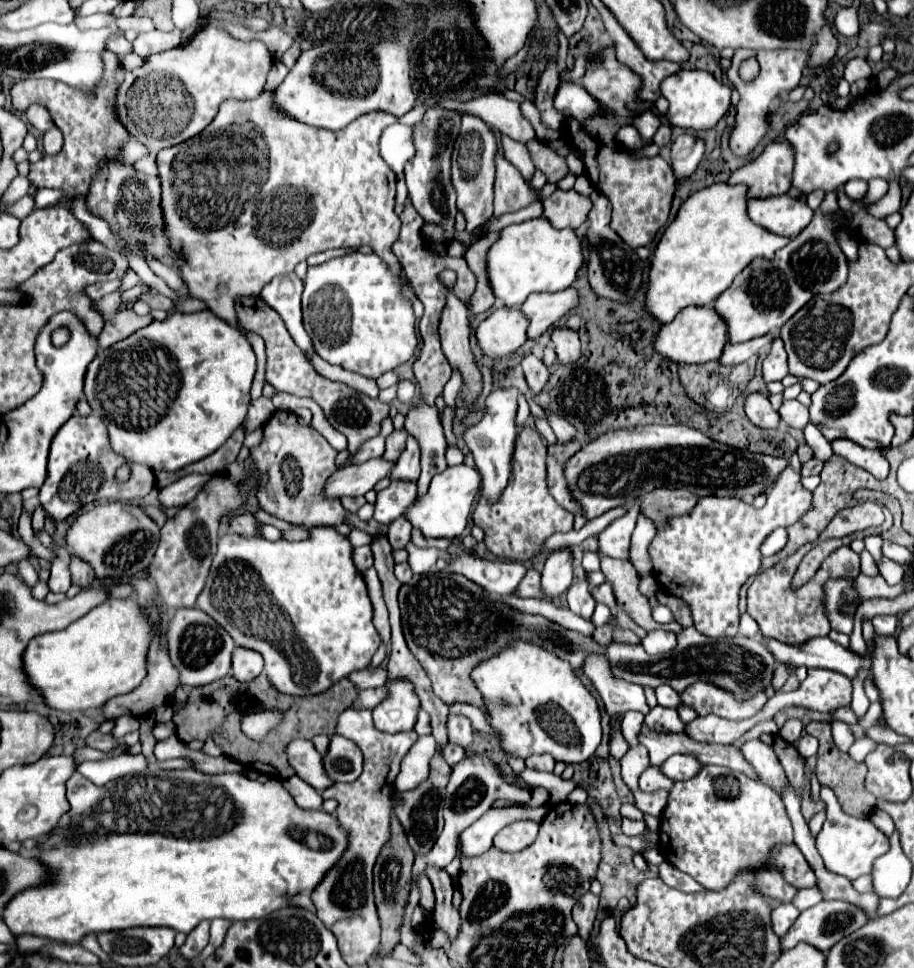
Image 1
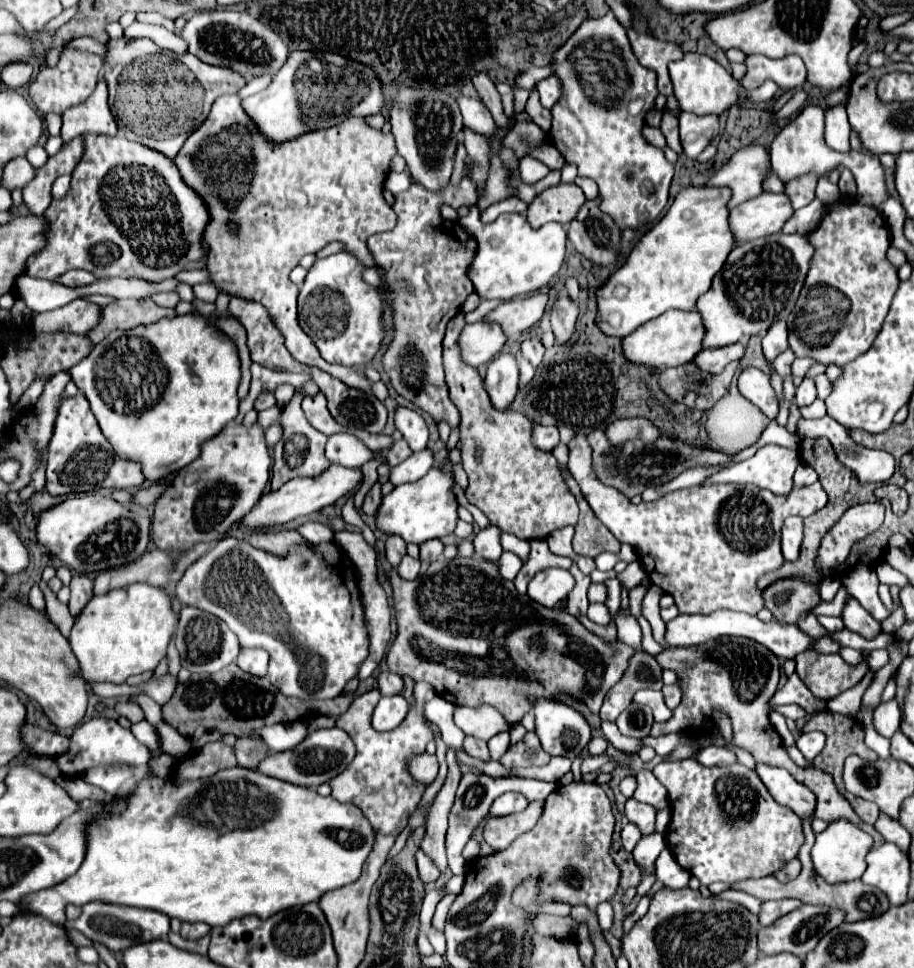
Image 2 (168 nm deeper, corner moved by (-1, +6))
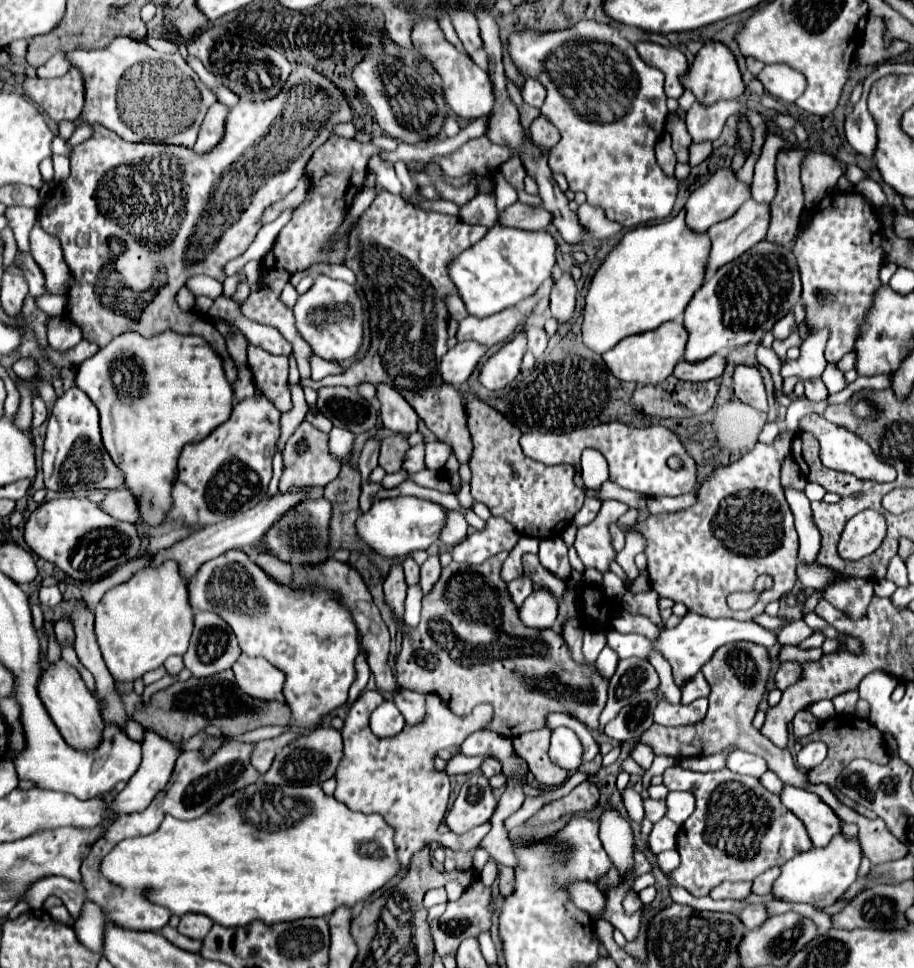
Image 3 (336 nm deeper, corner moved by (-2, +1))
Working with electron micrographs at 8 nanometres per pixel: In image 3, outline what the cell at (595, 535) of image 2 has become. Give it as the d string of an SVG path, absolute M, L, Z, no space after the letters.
M610 524L610 536L612 536L612 546L616 552L620 552L624 548L624 532L618 524Z

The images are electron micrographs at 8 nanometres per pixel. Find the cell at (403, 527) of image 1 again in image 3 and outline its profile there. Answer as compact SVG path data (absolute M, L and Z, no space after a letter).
M400 564L390 566L390 572L384 582L384 596L386 596L386 604L390 606L392 614L396 618L402 618L404 598L406 598L406 582L404 582L404 570Z

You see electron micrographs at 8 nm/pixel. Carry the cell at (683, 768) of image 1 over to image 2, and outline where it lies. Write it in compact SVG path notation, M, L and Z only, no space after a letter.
M711 745L711 747L703 747L699 751L697 761L701 765L705 765L705 767L713 767L713 765L721 767L721 765L733 765L733 763L737 763L737 755L733 751L729 751L729 749L725 749L725 747Z

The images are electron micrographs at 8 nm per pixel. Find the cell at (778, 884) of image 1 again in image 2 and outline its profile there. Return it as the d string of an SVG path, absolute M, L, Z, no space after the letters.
M695 759L685 761L661 761L653 767L653 775L665 785L669 793L671 823L667 827L669 849L673 851L679 865L695 875L701 885L715 881L735 883L749 877L767 877L779 871L787 861L797 857L803 845L801 819L787 807L781 807L761 783L759 775L741 763L729 767L701 767Z

